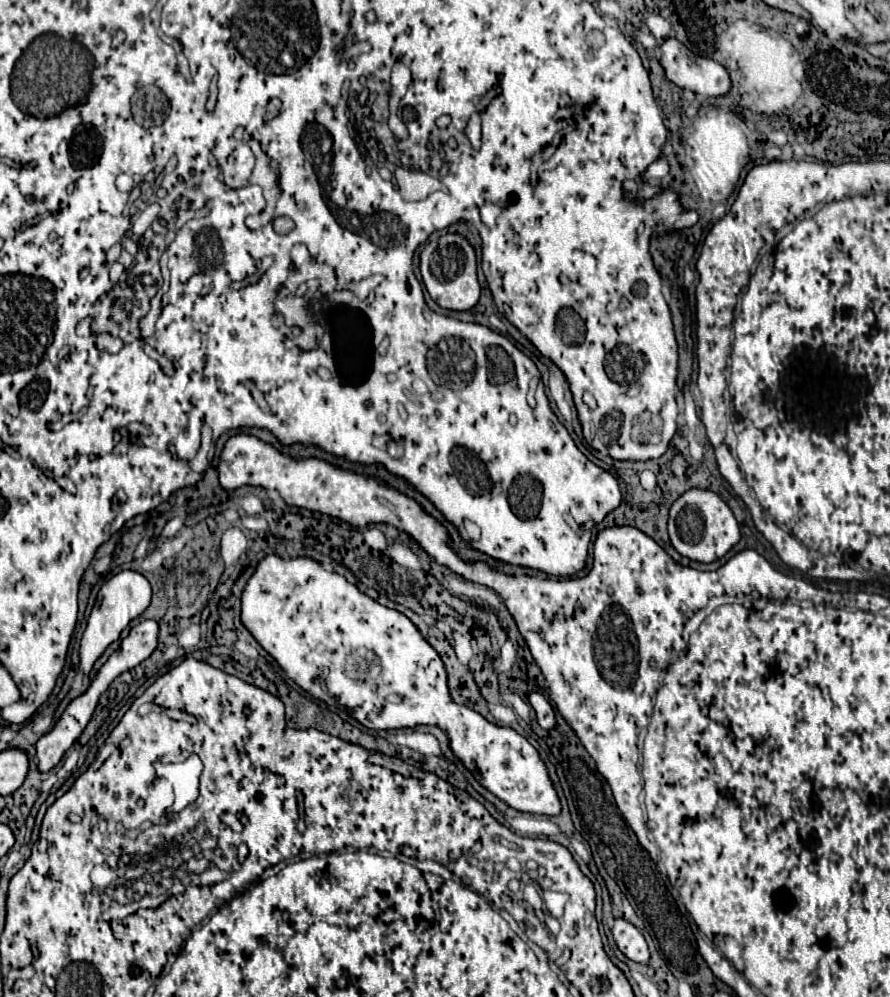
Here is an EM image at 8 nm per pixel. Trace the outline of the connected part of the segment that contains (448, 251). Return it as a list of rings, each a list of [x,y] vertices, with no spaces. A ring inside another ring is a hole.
[[[443,233],[421,251],[421,277],[431,299],[443,309],[467,311],[479,301],[481,287],[477,281],[475,249],[459,233]]]

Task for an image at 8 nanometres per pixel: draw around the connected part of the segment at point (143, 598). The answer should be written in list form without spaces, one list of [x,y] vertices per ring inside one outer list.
[[[119,571],[109,581],[105,581],[105,585],[101,587],[101,591],[97,595],[97,603],[87,619],[87,627],[85,627],[83,639],[81,639],[81,669],[85,673],[91,671],[93,663],[109,647],[109,643],[119,639],[121,631],[129,625],[129,621],[139,617],[149,607],[149,603],[151,603],[151,585],[141,573]]]

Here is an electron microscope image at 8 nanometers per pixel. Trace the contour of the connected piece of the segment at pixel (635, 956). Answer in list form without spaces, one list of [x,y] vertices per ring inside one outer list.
[[[617,917],[613,923],[613,937],[617,941],[617,947],[625,953],[627,959],[635,963],[647,963],[649,961],[649,949],[643,933],[629,921]]]

